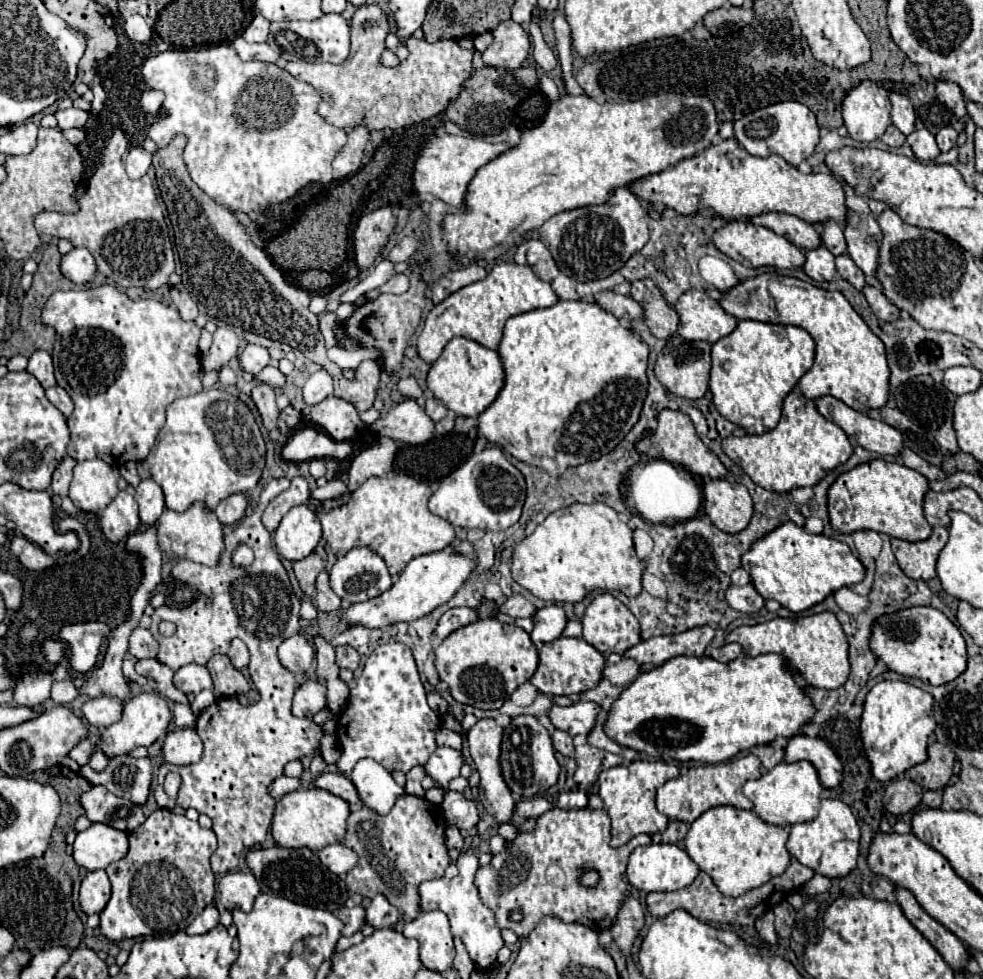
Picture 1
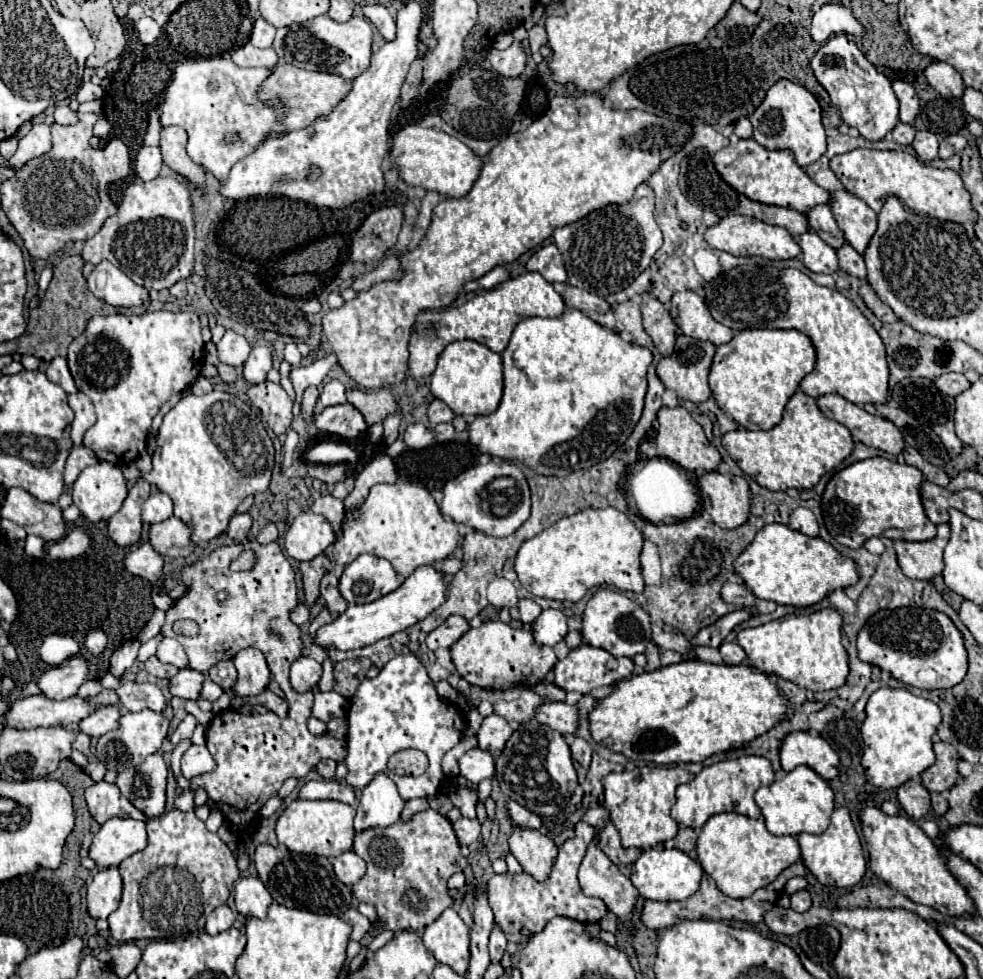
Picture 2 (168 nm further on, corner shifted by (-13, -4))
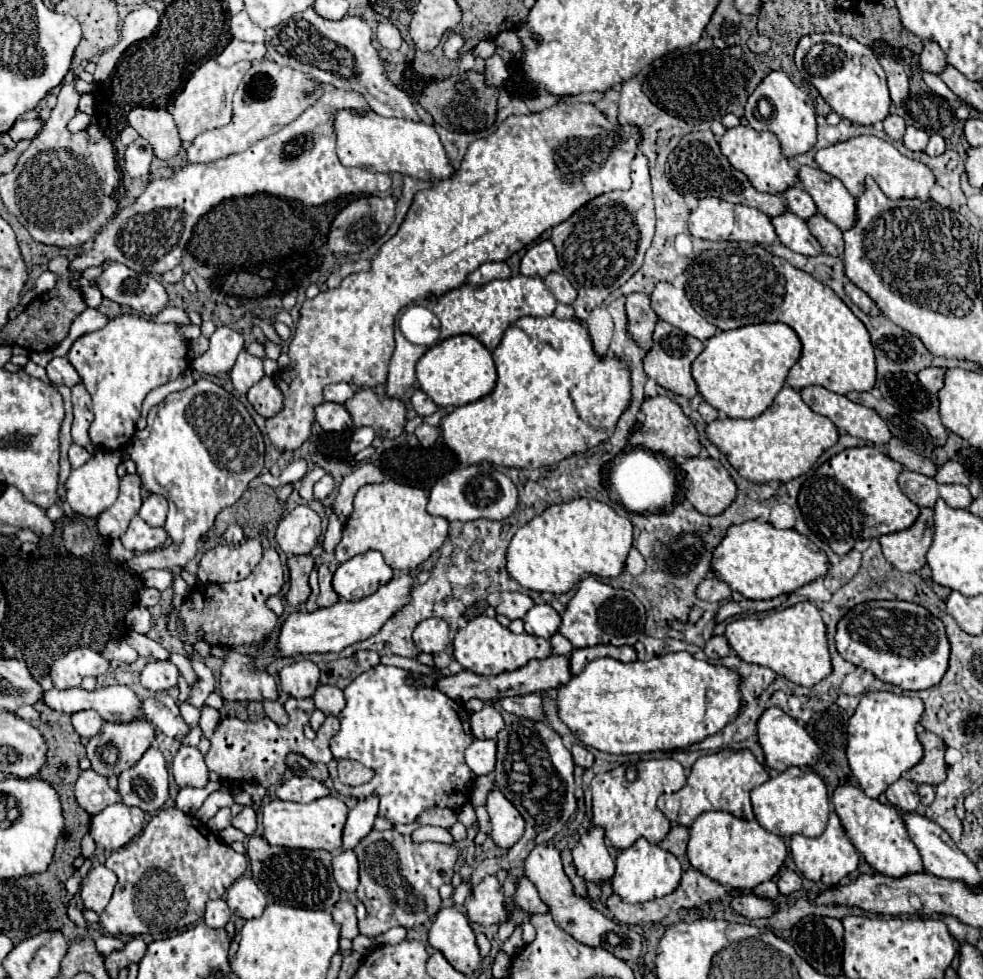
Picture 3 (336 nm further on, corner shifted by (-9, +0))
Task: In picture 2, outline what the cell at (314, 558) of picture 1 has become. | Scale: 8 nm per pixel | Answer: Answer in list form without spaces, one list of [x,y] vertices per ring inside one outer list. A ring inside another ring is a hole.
[[[320,554],[314,560],[300,564],[302,582],[304,582],[304,600],[306,600],[308,606],[318,600],[318,596],[320,596],[320,580],[328,570],[330,570],[330,560],[328,560],[326,554]]]

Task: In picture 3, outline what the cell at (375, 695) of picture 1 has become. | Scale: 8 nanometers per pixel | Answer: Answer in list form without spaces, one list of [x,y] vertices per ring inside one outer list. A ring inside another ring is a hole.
[[[374,666],[360,674],[352,684],[344,688],[346,706],[338,714],[340,720],[340,732],[330,742],[332,760],[328,762],[330,776],[334,780],[334,788],[344,796],[356,796],[366,798],[368,794],[376,792],[380,796],[380,816],[390,818],[396,824],[408,824],[414,822],[414,818],[424,808],[460,808],[470,798],[470,782],[472,772],[464,762],[464,750],[472,744],[472,732],[470,732],[470,714],[464,710],[464,706],[452,702],[446,694],[434,688],[416,686],[410,680],[410,672],[396,668],[396,666]],[[338,760],[356,760],[368,768],[372,768],[376,774],[368,784],[362,786],[346,786],[338,778]]]

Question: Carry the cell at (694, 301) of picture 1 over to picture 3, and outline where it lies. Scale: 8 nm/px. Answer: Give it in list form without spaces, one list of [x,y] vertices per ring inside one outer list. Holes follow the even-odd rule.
[[[658,282],[654,292],[650,294],[650,300],[652,300],[652,308],[660,320],[680,328],[682,332],[686,332],[702,342],[712,338],[718,332],[718,328],[714,324],[704,320],[692,308],[690,300],[686,298],[686,292],[672,286],[670,282]]]

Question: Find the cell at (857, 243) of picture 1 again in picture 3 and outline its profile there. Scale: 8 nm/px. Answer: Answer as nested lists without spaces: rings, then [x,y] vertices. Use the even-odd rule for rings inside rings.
[[[802,166],[798,178],[804,190],[814,198],[818,212],[834,222],[842,232],[852,230],[858,222],[856,198],[844,188],[844,184],[812,166]]]

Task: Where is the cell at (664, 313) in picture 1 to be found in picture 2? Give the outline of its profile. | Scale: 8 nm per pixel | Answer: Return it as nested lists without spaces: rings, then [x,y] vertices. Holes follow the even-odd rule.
[[[648,294],[642,296],[642,324],[648,336],[652,338],[654,346],[662,356],[672,354],[676,342],[676,324],[672,322],[670,312],[664,308],[662,302],[650,298]]]

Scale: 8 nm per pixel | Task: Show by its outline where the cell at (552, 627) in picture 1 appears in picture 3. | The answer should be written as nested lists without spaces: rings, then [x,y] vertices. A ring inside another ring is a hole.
[[[536,604],[528,614],[524,616],[524,628],[532,636],[540,638],[552,638],[552,634],[558,632],[560,628],[560,614],[550,606],[550,604]]]

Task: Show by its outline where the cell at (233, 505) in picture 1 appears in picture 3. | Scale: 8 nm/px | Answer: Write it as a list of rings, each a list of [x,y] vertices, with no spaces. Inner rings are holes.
[[[236,522],[236,524],[230,524],[228,530],[224,532],[224,538],[228,544],[240,544],[244,542],[244,532],[242,532],[242,526]]]

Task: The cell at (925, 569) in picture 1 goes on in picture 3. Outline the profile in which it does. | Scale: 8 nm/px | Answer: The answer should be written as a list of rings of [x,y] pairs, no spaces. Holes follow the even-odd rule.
[[[920,508],[920,516],[912,528],[880,536],[886,560],[900,572],[920,572],[926,564],[926,552],[934,538],[934,510]]]

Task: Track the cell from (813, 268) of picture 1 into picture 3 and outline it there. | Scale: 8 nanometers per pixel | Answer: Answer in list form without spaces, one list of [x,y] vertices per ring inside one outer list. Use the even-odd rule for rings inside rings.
[[[788,212],[780,218],[772,218],[772,224],[776,228],[776,234],[784,246],[790,250],[802,254],[802,256],[820,256],[822,246],[818,240],[810,234],[810,228],[804,220],[800,220],[796,214]]]

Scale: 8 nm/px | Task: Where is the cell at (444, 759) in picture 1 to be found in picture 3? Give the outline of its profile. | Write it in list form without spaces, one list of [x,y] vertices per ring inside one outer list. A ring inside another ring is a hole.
[[[474,740],[464,752],[468,768],[476,776],[488,776],[496,764],[496,742],[494,740]]]

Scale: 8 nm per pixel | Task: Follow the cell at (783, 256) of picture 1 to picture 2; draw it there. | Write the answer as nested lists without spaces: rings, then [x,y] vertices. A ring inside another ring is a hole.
[[[724,216],[724,218],[720,218],[718,224],[710,226],[704,232],[704,240],[708,242],[710,248],[724,250],[724,252],[734,254],[734,256],[764,256],[770,260],[788,260],[788,258],[796,258],[800,254],[800,246],[788,234],[788,230],[760,222],[758,218],[748,218],[748,216]]]

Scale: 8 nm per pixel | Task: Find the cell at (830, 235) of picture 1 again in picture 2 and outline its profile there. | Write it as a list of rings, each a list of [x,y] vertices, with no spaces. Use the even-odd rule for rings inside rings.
[[[818,204],[818,206],[810,208],[806,212],[806,220],[808,220],[810,230],[814,230],[832,248],[840,248],[846,242],[844,240],[844,234],[838,228],[838,224],[836,224],[836,220],[834,220],[828,204]]]

